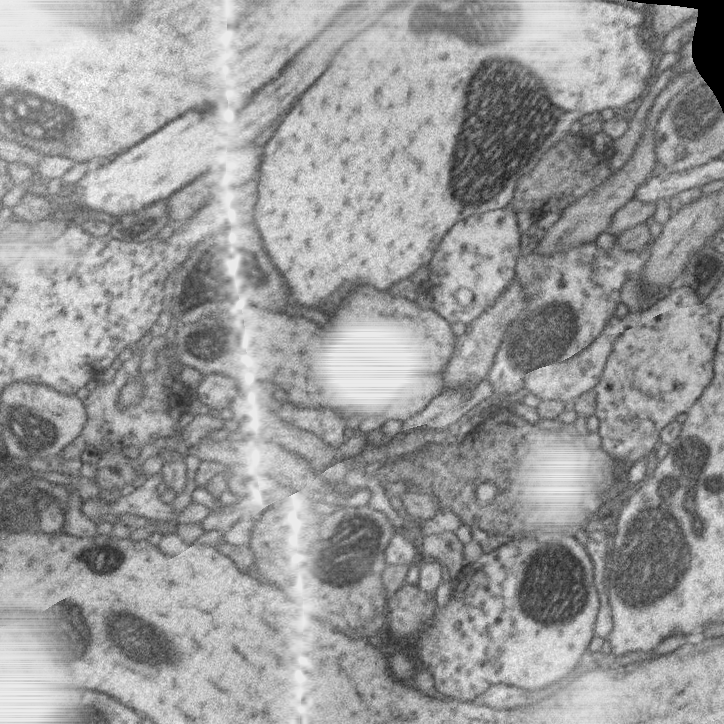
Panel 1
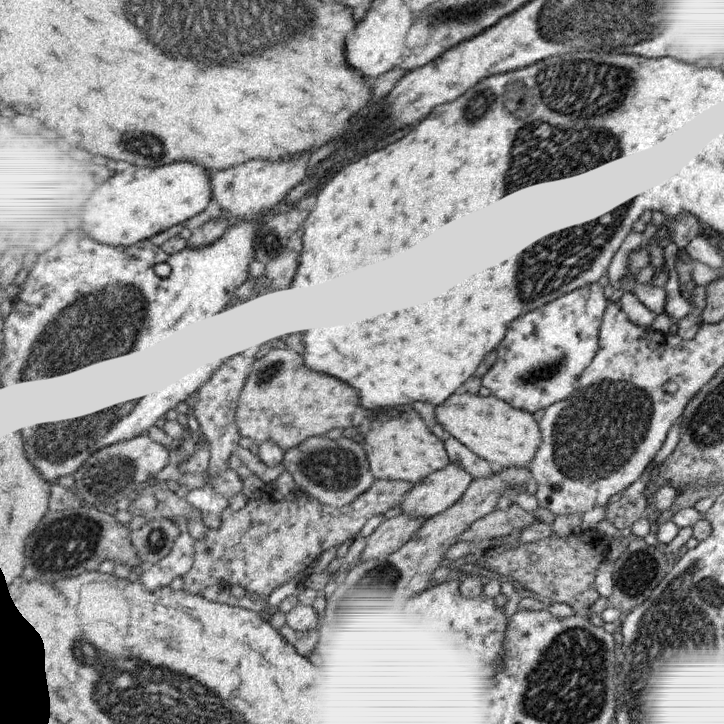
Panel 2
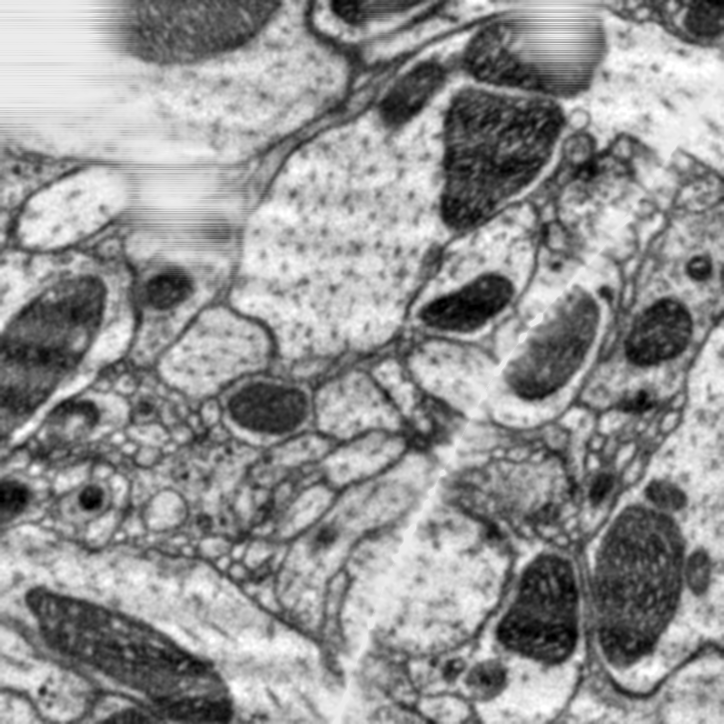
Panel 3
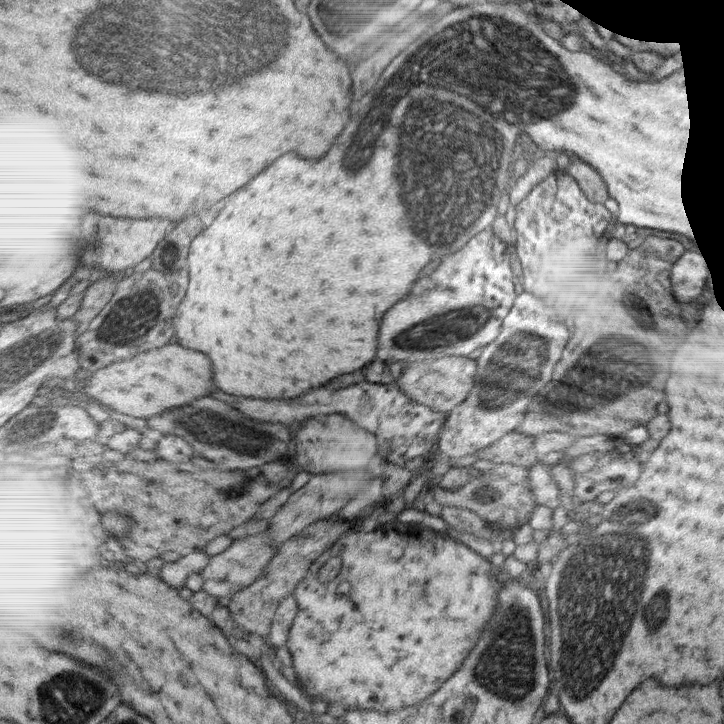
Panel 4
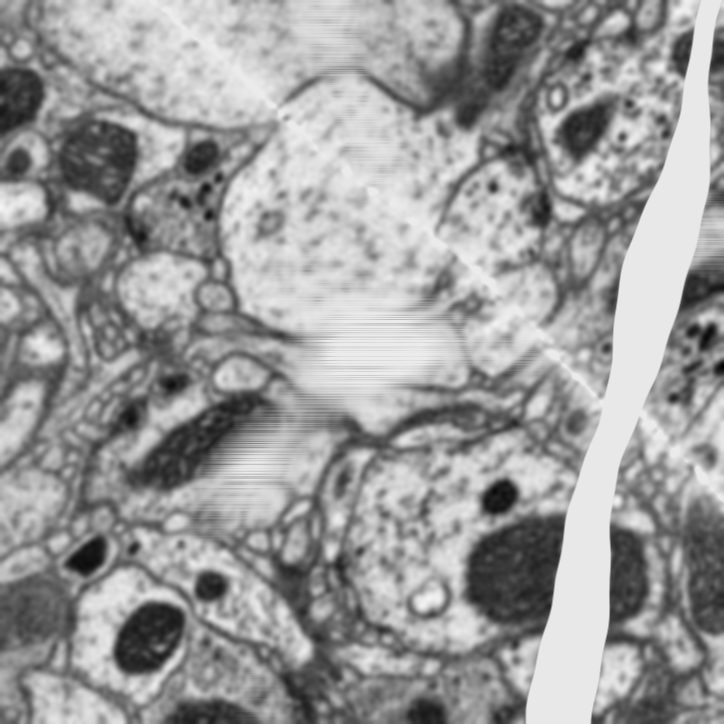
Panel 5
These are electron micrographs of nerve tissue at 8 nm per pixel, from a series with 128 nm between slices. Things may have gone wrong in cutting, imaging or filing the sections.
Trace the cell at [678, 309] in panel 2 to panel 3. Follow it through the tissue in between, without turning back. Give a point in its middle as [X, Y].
[646, 229]

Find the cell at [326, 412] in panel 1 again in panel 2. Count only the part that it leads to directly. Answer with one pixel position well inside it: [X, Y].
[337, 472]

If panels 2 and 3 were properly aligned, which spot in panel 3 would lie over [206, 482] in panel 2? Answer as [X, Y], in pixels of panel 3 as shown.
[154, 433]

